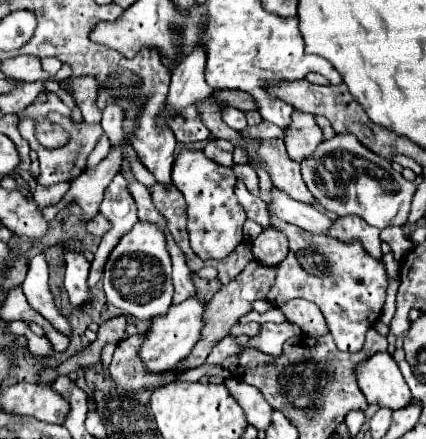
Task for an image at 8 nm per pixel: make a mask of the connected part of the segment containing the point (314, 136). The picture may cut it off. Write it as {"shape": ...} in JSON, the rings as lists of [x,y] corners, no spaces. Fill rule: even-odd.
{"shape":[[[294,110],[292,122],[290,126],[286,126],[286,136],[284,136],[288,156],[296,162],[302,162],[302,158],[310,156],[322,140],[324,140],[322,130],[314,122],[314,114]]]}

